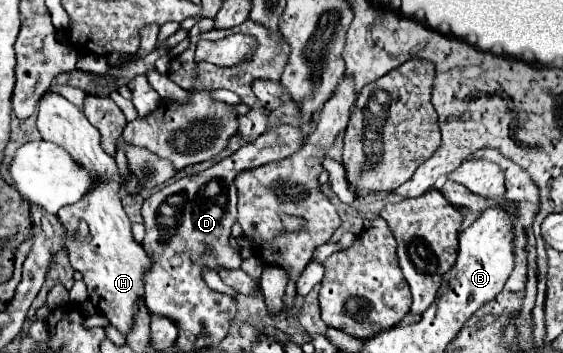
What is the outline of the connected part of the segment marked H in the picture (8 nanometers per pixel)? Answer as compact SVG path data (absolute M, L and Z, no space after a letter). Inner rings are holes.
M48 91L42 95L36 125L44 141L52 141L64 147L78 163L90 169L96 177L96 185L92 187L92 191L82 201L62 207L58 211L58 217L70 233L76 229L78 221L88 223L90 241L86 243L72 239L66 245L70 253L70 265L78 273L82 273L82 281L88 287L88 299L106 315L106 319L122 335L128 335L128 329L132 331L134 327L136 303L144 297L144 273L150 269L150 259L144 247L134 241L130 229L132 223L118 199L122 181L120 175L116 175L116 161L110 155L106 155L100 147L100 133L94 125L90 125L82 107L76 107L58 93Z

